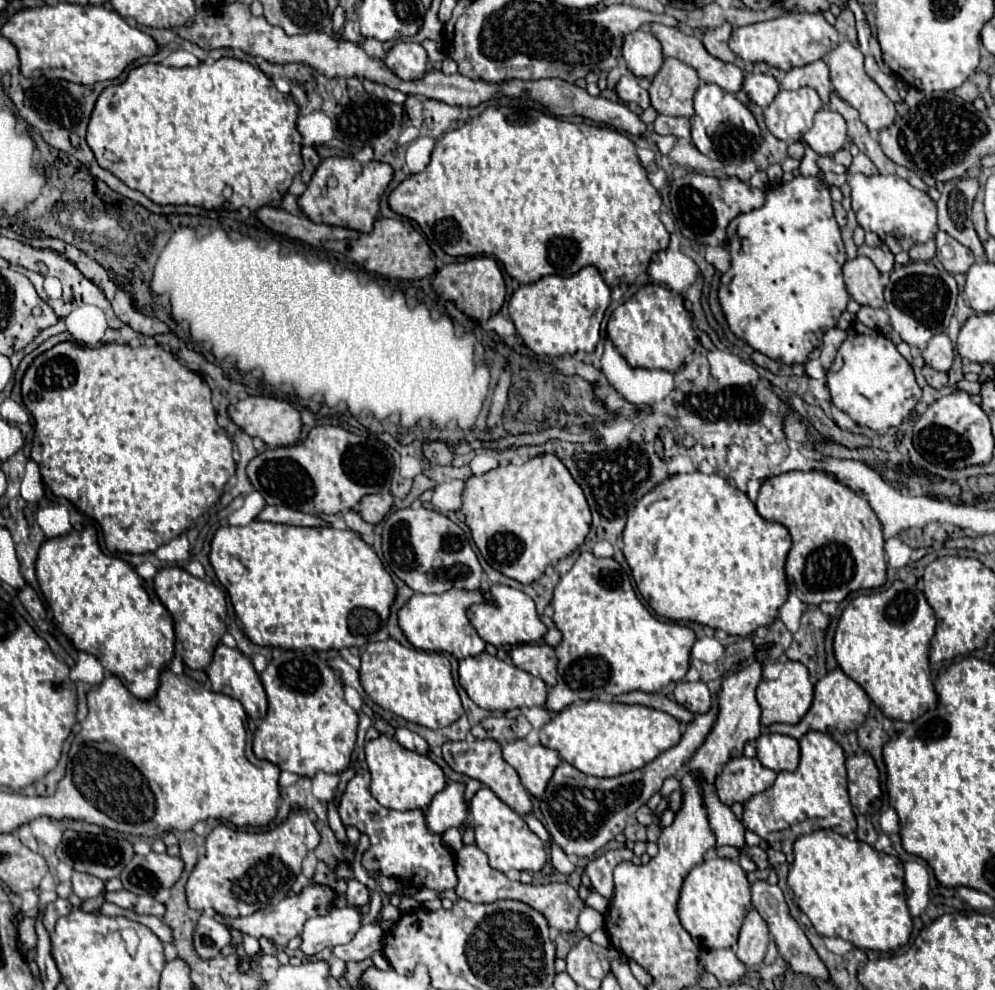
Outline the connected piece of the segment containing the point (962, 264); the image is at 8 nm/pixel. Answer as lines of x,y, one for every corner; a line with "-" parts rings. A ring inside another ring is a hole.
938,231
935,237
936,257
944,265
944,269
952,275
966,273
970,265
976,261
970,249
966,249
962,243
958,243
954,237
946,235
946,231

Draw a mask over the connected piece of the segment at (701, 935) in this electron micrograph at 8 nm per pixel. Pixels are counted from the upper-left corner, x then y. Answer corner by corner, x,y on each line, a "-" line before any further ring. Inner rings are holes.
720,857
696,865
686,875
678,899
678,919
700,949
732,947
738,941
738,931
750,909
750,883
746,873
736,861

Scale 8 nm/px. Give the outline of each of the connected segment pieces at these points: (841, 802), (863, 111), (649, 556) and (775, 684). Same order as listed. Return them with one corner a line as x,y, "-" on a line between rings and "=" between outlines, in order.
808,731
800,739
800,765
796,771
780,771
776,783
754,795
744,803
744,827
758,833
760,837
768,837
768,833
784,831
794,823
806,819
824,819
824,827
834,829
840,835
850,835
856,831
856,819
852,813
852,805
848,799
848,781
844,767
844,751
842,747
826,733
=
842,41
836,49
832,49
830,55
826,57
826,65
830,69
832,87
836,89
838,97
860,113
862,123
870,131
880,131
884,127
890,127
890,123
896,117
894,103
884,95
884,91
878,91
878,85
866,75
866,71
864,71
864,55
858,49
854,49
850,41
=
700,471
690,473
690,475
674,475
666,481
662,481
660,485
656,485
652,491
648,491
634,507
632,515
628,517
628,523
624,527
622,533
622,553
626,563
632,569
632,577
636,581
636,587
640,591
640,595
648,601
648,605
654,609
656,615
670,619
670,621
696,621
702,625
708,625
712,629
722,629
728,635
738,635
746,637
752,635
758,627
768,627
770,623
774,623
778,609
784,605
784,601
788,599
788,587
786,587
786,573
784,573
784,561
786,555
792,547
792,539
790,533
784,525
774,523
774,521
766,521
758,515
754,503
748,499
746,493
742,493
740,489
732,487
724,477
712,473
712,475
704,475
=
798,661
786,663
768,663
762,671
762,681
758,685
756,697
762,709
762,725
770,727
772,723
798,723
812,705
812,683
808,679
808,669

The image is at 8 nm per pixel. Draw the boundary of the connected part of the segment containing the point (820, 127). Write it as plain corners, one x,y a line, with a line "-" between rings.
824,107
816,113
814,127
802,139
806,139
806,145
810,145
818,155
834,155
848,141
846,121
842,115

